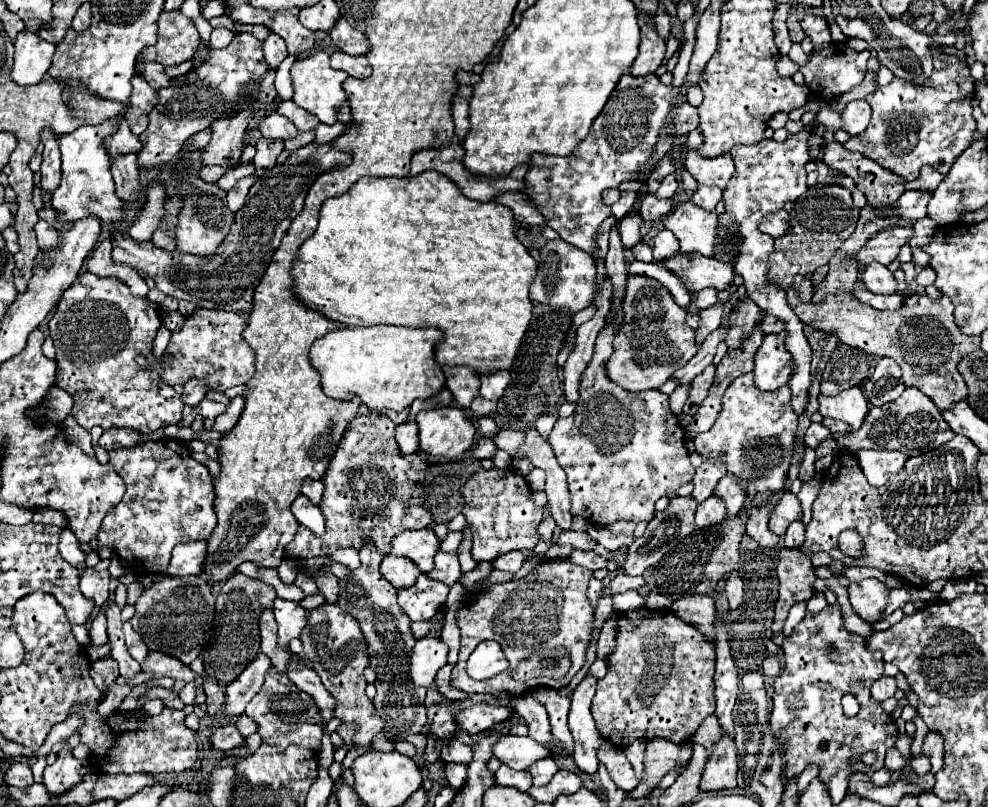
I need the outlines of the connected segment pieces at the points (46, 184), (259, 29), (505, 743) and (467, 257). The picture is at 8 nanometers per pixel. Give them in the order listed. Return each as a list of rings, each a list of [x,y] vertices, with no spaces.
[[[44,129],[40,133],[40,141],[44,145],[42,153],[42,191],[54,191],[60,181],[60,153],[58,153],[58,141],[56,135],[50,133],[50,129]]]
[[[235,22],[234,25],[239,32],[253,33],[260,41],[264,41],[268,35],[268,29],[264,25],[240,24],[238,22]]]
[[[504,735],[494,745],[494,757],[512,769],[528,769],[534,761],[550,757],[550,749],[542,749],[532,737]]]
[[[424,171],[414,177],[362,177],[358,179],[350,191],[338,197],[330,197],[324,201],[320,209],[320,221],[312,237],[304,241],[304,245],[298,251],[298,261],[294,263],[294,293],[312,309],[320,311],[328,319],[334,319],[338,323],[350,325],[350,327],[372,327],[372,325],[402,325],[402,327],[436,327],[444,333],[444,341],[436,349],[436,361],[438,365],[466,365],[472,367],[476,375],[490,375],[498,371],[508,371],[520,351],[520,345],[524,341],[524,333],[528,331],[534,303],[530,301],[530,285],[536,277],[538,263],[528,253],[528,249],[518,241],[516,237],[516,223],[510,209],[504,205],[490,201],[490,203],[478,203],[462,195],[458,185],[454,181],[446,179],[440,173]]]

